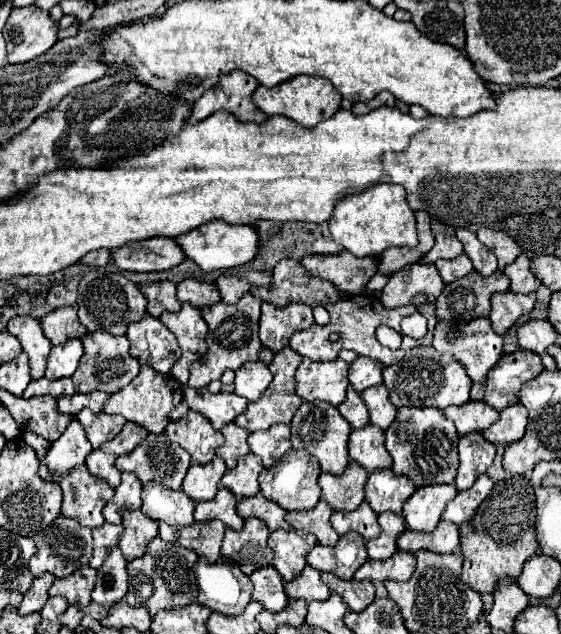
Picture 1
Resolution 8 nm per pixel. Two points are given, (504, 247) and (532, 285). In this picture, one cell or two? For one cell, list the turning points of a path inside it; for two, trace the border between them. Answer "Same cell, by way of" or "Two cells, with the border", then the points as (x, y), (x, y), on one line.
Two cells, with the border (503, 272), (505, 270), (505, 267), (514, 262), (514, 260), (518, 258), (518, 256), (521, 253)

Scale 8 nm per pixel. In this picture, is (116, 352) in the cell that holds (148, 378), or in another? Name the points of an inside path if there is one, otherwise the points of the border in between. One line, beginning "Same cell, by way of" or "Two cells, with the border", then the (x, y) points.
Two cells, with the border (109, 395), (115, 394), (116, 392), (122, 390), (124, 386), (127, 386), (139, 374), (139, 371), (141, 370), (141, 365)

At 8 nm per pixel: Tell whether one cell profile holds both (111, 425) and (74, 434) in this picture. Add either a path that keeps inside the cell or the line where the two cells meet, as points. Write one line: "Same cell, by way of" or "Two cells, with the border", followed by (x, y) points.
Two cells, with the border (76, 417), (84, 427), (86, 436), (93, 449)

